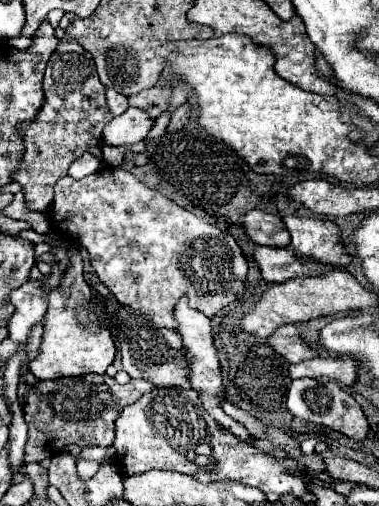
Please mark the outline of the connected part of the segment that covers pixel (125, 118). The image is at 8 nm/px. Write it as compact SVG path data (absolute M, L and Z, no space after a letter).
M129 107L123 115L113 117L103 129L103 143L105 145L123 145L131 147L147 137L153 127L153 119L149 119L141 109Z

